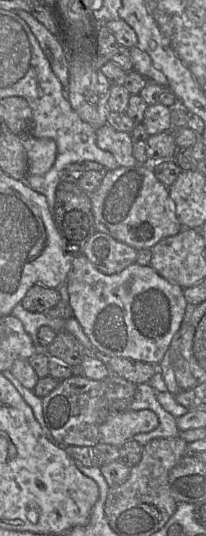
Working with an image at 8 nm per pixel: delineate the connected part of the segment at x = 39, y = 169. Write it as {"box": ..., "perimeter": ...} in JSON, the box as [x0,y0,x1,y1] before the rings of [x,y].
{"box":[20,135,57,176],"perimeter":[[[31,135],[20,136],[26,151],[28,175],[41,176],[54,165],[57,155],[57,145],[49,138],[35,138]]]}

